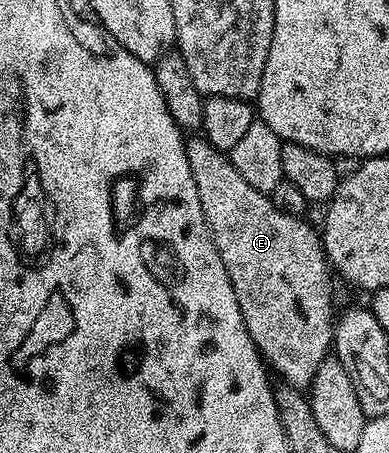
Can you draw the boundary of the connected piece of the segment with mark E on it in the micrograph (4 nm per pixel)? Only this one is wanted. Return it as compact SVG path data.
M190 136L186 138L186 155L188 156L188 168L192 168L192 180L196 180L196 193L200 196L200 208L204 208L204 220L208 220L208 228L212 232L212 240L216 244L216 252L220 252L220 260L224 260L224 268L228 272L228 280L232 280L232 288L236 292L236 300L240 304L240 312L244 316L244 324L248 328L248 336L252 336L252 340L256 344L258 353L262 355L266 364L274 371L278 372L279 376L282 378L281 381L287 386L295 386L297 390L306 392L309 391L312 380L316 376L316 368L320 368L320 364L328 355L331 353L332 347L334 345L334 328L336 325L336 313L334 314L334 290L330 287L330 274L332 278L332 267L326 256L326 249L322 247L322 239L320 237L319 231L317 229L310 230L310 226L303 220L299 215L289 214L288 212L280 212L280 208L276 208L276 204L270 198L268 194L264 192L256 192L256 188L252 188L252 184L248 184L248 180L244 180L244 176L240 176L240 172L236 172L236 168L230 163L229 153L223 152L216 149L205 136Z

